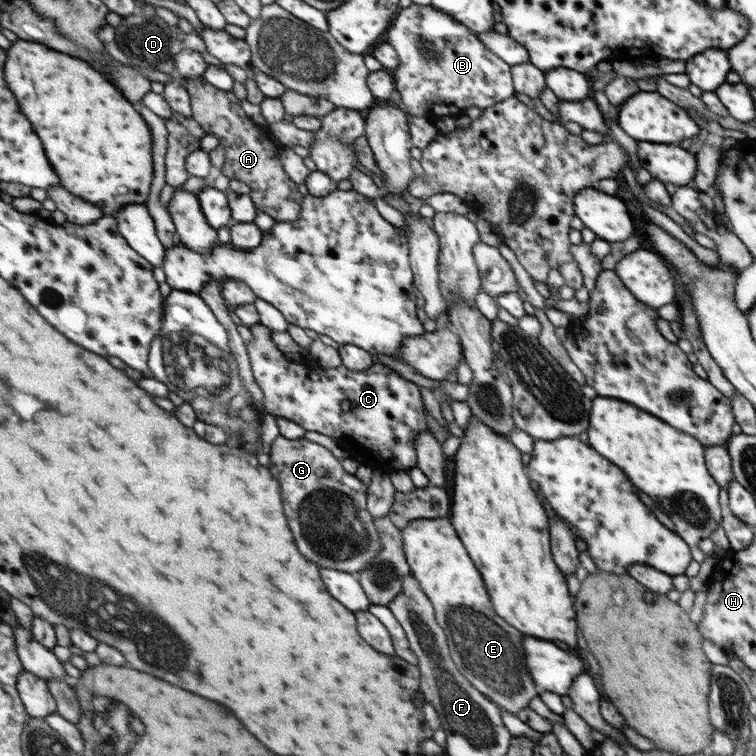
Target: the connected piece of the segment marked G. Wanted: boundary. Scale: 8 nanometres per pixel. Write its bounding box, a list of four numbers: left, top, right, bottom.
[270,436,382,573]

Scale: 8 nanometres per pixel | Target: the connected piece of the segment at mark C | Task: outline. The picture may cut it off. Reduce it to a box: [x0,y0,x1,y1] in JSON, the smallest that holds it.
[247,322,428,470]

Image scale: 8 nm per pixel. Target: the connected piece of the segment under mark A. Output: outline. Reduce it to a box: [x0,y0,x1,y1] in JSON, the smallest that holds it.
[186,78,302,221]

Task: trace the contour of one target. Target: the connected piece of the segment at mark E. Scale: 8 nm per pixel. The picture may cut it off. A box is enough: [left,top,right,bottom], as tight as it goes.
[401,517,541,715]

